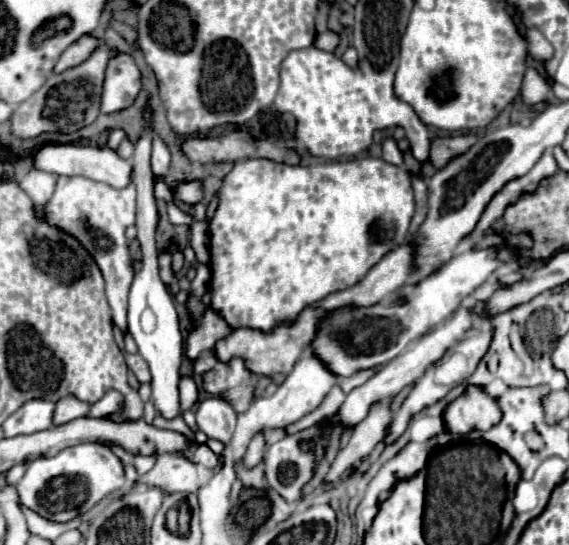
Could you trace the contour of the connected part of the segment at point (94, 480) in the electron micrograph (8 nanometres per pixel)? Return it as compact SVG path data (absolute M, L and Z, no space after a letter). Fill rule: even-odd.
M78 444L62 450L54 458L38 458L28 464L24 478L16 490L20 504L54 522L68 522L88 512L104 496L126 486L124 464L104 444Z

